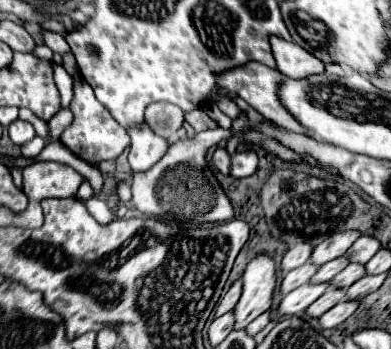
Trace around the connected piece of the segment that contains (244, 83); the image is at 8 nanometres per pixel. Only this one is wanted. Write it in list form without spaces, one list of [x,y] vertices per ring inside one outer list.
[[[247,63],[245,67],[237,67],[237,69],[231,69],[231,71],[225,71],[223,75],[217,77],[217,83],[223,87],[223,89],[229,89],[233,91],[235,95],[239,95],[241,99],[245,99],[253,109],[257,109],[265,119],[273,121],[275,125],[279,125],[281,129],[287,129],[287,131],[293,131],[293,133],[303,133],[307,137],[315,137],[313,131],[301,127],[297,123],[297,119],[293,119],[293,115],[289,115],[289,111],[285,111],[285,107],[281,107],[281,101],[279,101],[279,95],[277,95],[277,87],[281,83],[283,75],[275,69],[269,69],[261,63]]]

